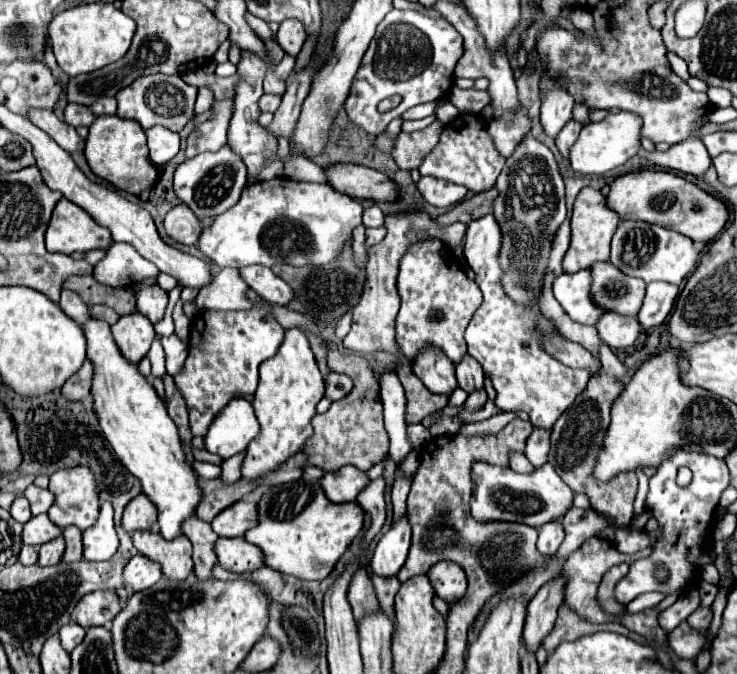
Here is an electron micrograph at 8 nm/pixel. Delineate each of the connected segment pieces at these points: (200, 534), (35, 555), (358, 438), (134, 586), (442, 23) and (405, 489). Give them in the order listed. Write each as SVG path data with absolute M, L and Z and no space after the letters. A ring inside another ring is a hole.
M191 516L183 524L183 534L193 544L193 562L195 562L195 576L199 580L213 580L213 568L217 566L215 558L215 542L219 536L211 530L211 524Z
M23 546L21 554L19 554L19 562L29 566L29 564L37 564L39 560L39 548L37 546Z
M329 350L327 354L329 366L339 372L347 374L353 380L353 390L343 398L331 404L331 408L325 414L315 414L313 424L313 436L307 440L303 452L309 454L307 464L319 466L325 472L333 472L333 468L341 466L355 466L359 470L369 470L377 462L383 462L387 456L389 440L383 426L383 408L379 400L379 384L373 376L373 370L369 368L367 360L361 356L343 356L339 350Z
M137 554L123 570L123 584L127 590L141 592L151 588L159 578L161 578L161 568L159 564L151 562L149 558Z
M391 10L377 26L369 50L363 56L361 68L355 74L351 94L345 102L345 112L351 124L377 136L393 118L399 118L407 108L435 102L453 86L453 68L463 56L463 38L447 20L435 20L415 10ZM399 94L403 100L395 110L379 114L377 104Z
M397 470L395 472L393 492L391 492L391 500L393 500L393 522L399 522L407 514L407 494L409 494L409 486L411 486L411 482L405 480L399 474L399 470Z

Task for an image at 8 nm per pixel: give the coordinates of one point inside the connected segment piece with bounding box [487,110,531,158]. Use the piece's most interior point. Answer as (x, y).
(505, 138)

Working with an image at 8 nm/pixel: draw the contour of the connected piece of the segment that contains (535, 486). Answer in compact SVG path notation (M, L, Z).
M475 462L471 468L473 476L473 500L471 516L477 522L521 522L533 528L543 526L559 516L563 516L573 504L573 490L559 478L551 464L543 464L530 474L513 471L487 462Z

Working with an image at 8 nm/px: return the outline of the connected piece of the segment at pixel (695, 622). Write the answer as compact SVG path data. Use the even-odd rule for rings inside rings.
M699 608L699 610L695 610L695 612L687 618L687 622L689 622L695 630L705 632L705 630L709 628L709 624L711 624L711 608Z

